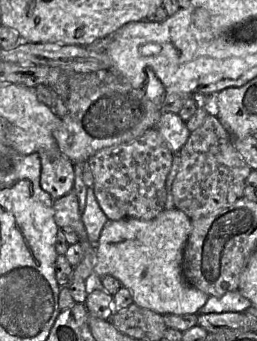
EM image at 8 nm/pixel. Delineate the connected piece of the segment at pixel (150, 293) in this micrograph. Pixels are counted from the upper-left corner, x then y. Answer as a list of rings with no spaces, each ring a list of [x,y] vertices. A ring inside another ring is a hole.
[[[176,208],[164,209],[150,220],[108,220],[96,244],[93,279],[113,276],[131,292],[134,304],[161,315],[198,314],[209,296],[191,286],[183,274],[183,251],[191,229],[192,220]]]

